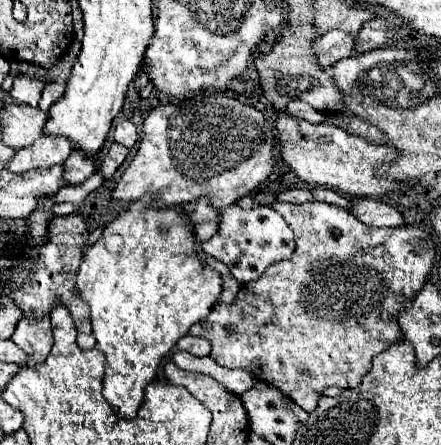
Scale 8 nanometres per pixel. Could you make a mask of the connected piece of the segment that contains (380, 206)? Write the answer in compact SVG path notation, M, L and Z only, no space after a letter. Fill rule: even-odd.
M352 199L352 209L350 213L362 221L364 225L370 227L396 227L396 225L404 225L402 215L382 203L382 201L374 201L374 199Z

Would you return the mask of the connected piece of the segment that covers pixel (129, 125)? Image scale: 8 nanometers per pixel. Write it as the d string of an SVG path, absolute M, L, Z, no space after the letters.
M120 121L114 129L114 141L126 145L126 147L134 147L138 141L138 129L132 121Z

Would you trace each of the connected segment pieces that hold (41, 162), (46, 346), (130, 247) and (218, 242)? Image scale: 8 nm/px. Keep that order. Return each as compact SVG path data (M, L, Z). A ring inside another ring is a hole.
M40 137L30 147L16 151L16 155L6 163L6 169L12 173L24 173L36 167L60 165L72 153L70 143L64 137Z
M22 317L16 325L12 341L28 355L28 361L26 361L28 367L36 367L44 363L54 345L50 317L36 319L36 321Z
M144 197L130 205L130 209L118 215L102 237L86 249L78 275L76 289L84 303L90 307L92 329L96 337L96 349L106 355L104 391L102 395L110 403L118 417L132 419L144 399L146 385L156 377L160 361L176 347L178 339L188 335L188 329L202 321L222 291L222 279L210 267L198 259L192 223L184 213L176 209L154 209L150 207L152 197Z
M230 205L220 211L220 223L214 237L202 243L204 253L216 257L226 263L230 273L236 277L240 285L246 285L258 279L266 267L280 259L288 259L294 251L294 233L288 223L270 207L252 207L242 209L238 205Z

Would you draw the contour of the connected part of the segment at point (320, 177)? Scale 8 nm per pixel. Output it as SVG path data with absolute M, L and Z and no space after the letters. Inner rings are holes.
M286 111L276 113L276 129L280 133L280 155L292 173L296 173L306 183L316 183L324 187L332 187L346 195L382 195L388 191L398 191L400 185L390 179L382 179L376 175L376 167L384 161L392 161L398 153L384 145L368 143L358 135L350 135L348 131L330 125L330 123L310 123L310 129L302 123L302 119L288 115Z

